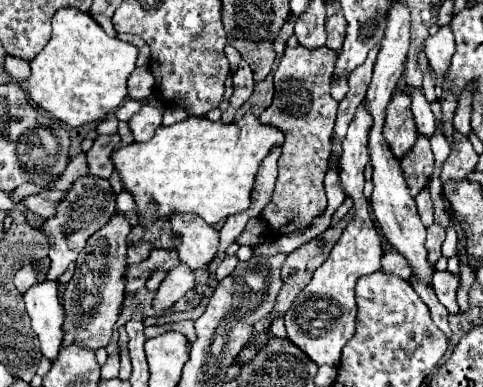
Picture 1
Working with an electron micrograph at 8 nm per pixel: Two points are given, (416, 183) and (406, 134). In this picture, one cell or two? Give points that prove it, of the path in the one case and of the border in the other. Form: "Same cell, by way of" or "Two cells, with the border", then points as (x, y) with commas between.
Two cells, with the border (399, 159), (403, 159), (405, 153), (410, 152), (412, 146), (416, 143), (416, 140), (418, 139), (419, 135)

